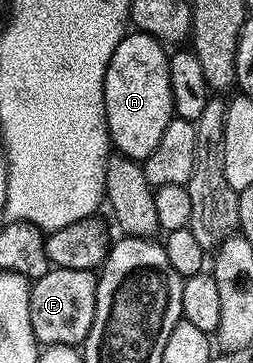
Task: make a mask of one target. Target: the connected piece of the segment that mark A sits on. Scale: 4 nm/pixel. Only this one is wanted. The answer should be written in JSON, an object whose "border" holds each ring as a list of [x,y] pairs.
{"border":[[[130,31],[115,46],[111,62],[107,66],[103,94],[105,117],[109,127],[109,139],[118,153],[129,159],[143,162],[159,146],[163,130],[173,119],[169,56],[166,45],[145,32]]]}

